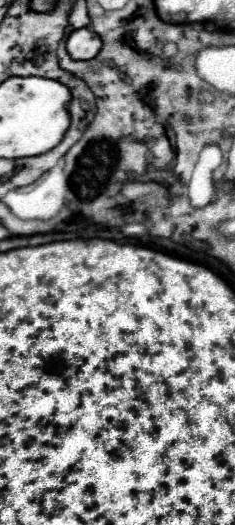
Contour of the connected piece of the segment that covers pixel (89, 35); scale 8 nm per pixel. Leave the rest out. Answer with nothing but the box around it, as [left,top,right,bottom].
[66,27,102,61]

